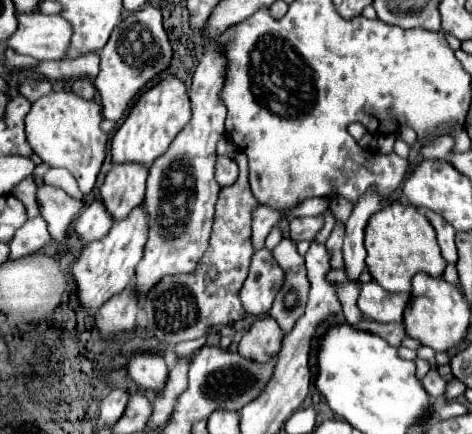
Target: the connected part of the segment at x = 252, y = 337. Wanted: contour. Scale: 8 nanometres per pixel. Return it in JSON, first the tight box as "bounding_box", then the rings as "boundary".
{"bounding_box":[239,317,283,361],"boundary":[[[273,317],[259,319],[239,341],[239,353],[253,361],[267,361],[271,355],[279,353],[283,333]]]}

